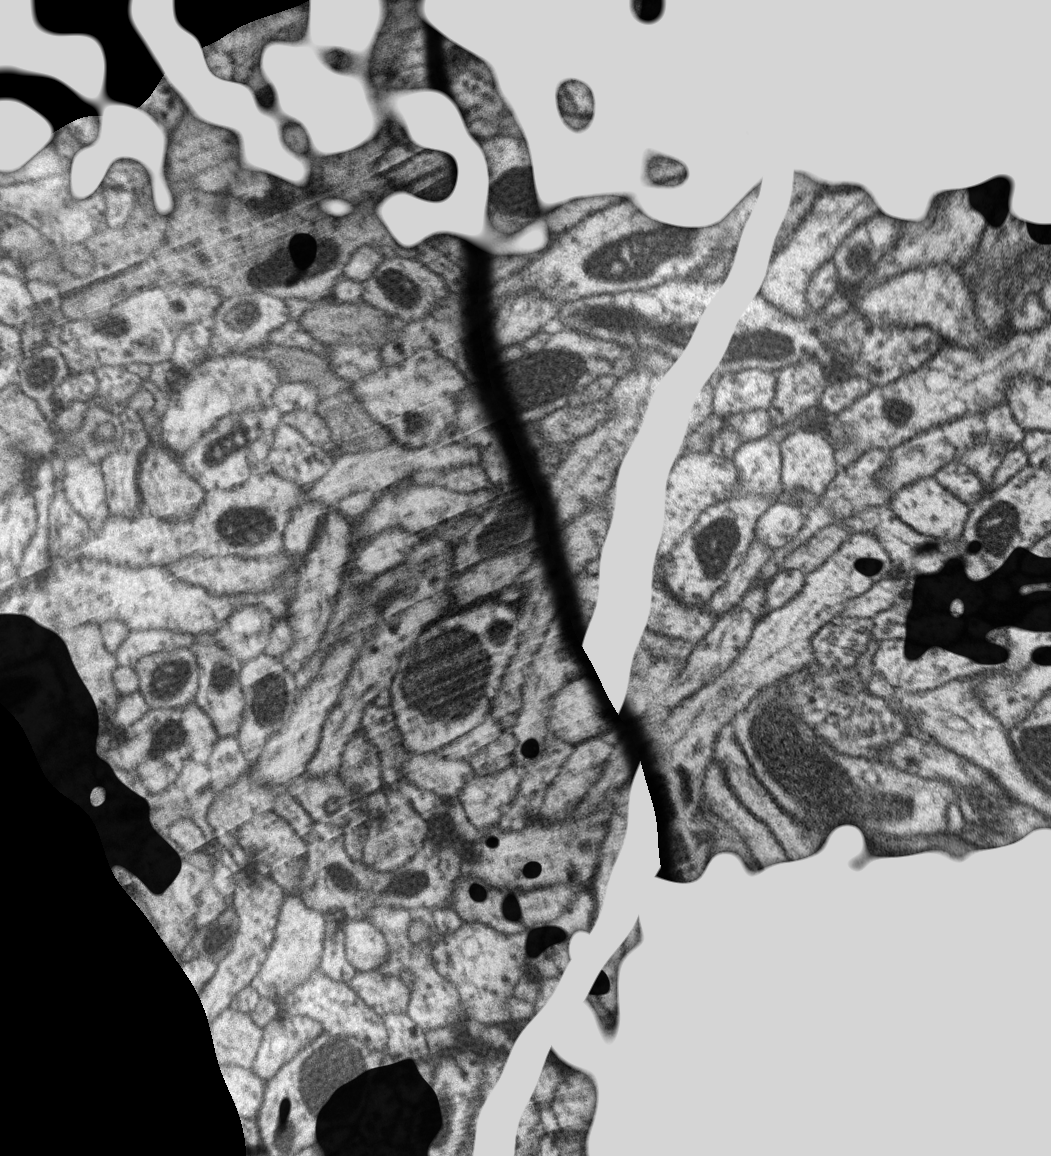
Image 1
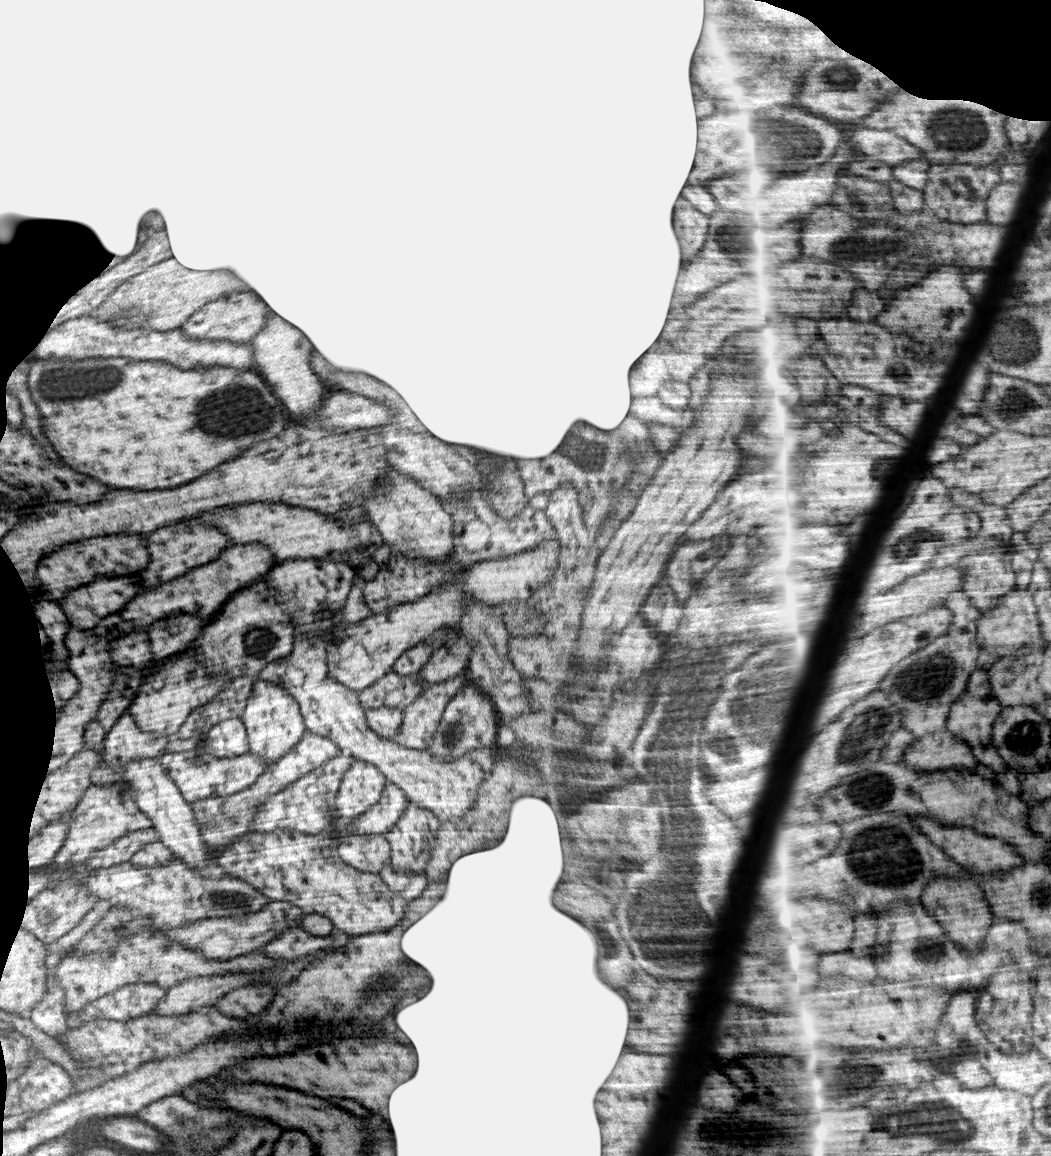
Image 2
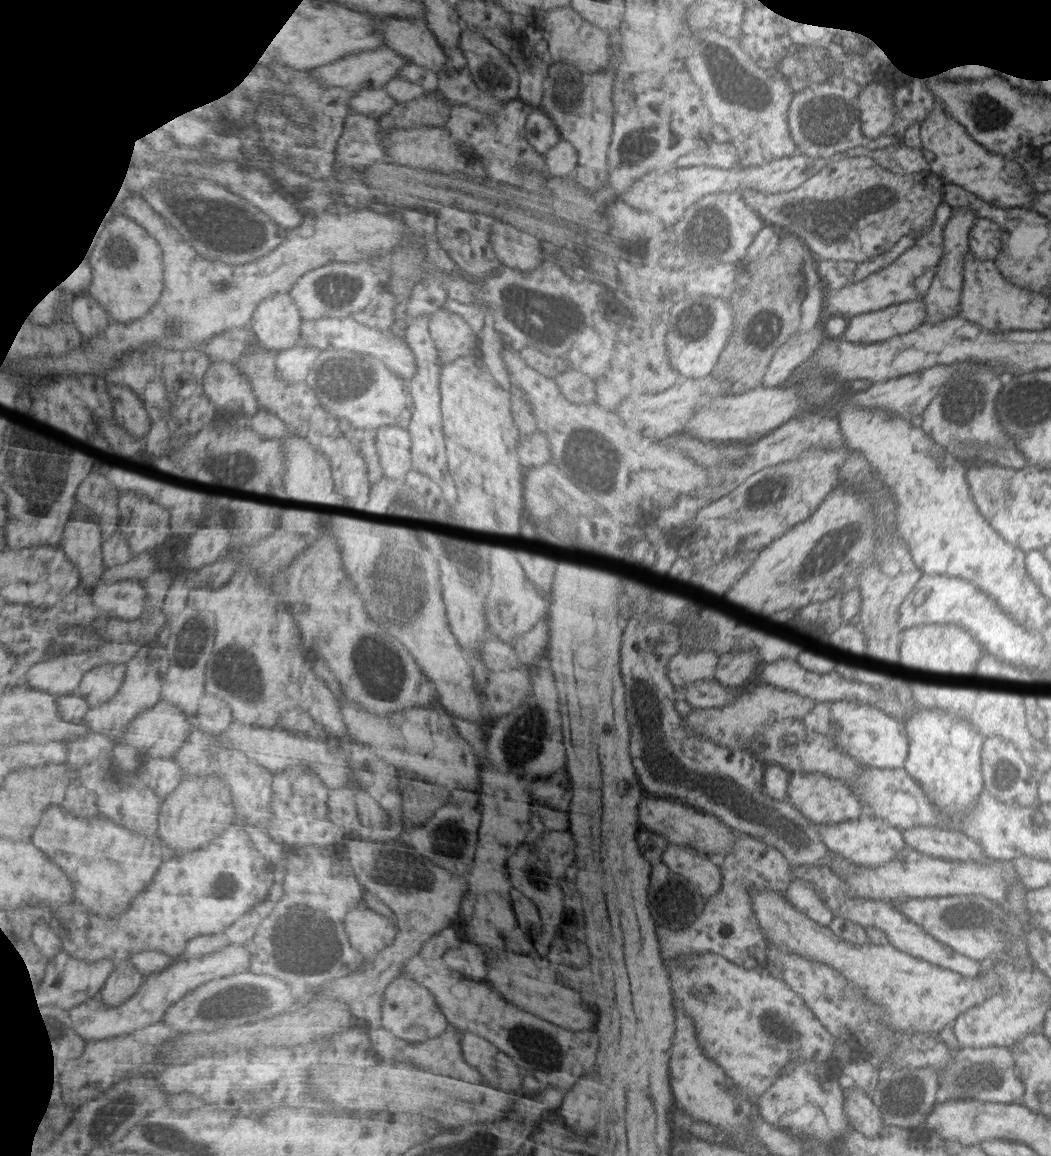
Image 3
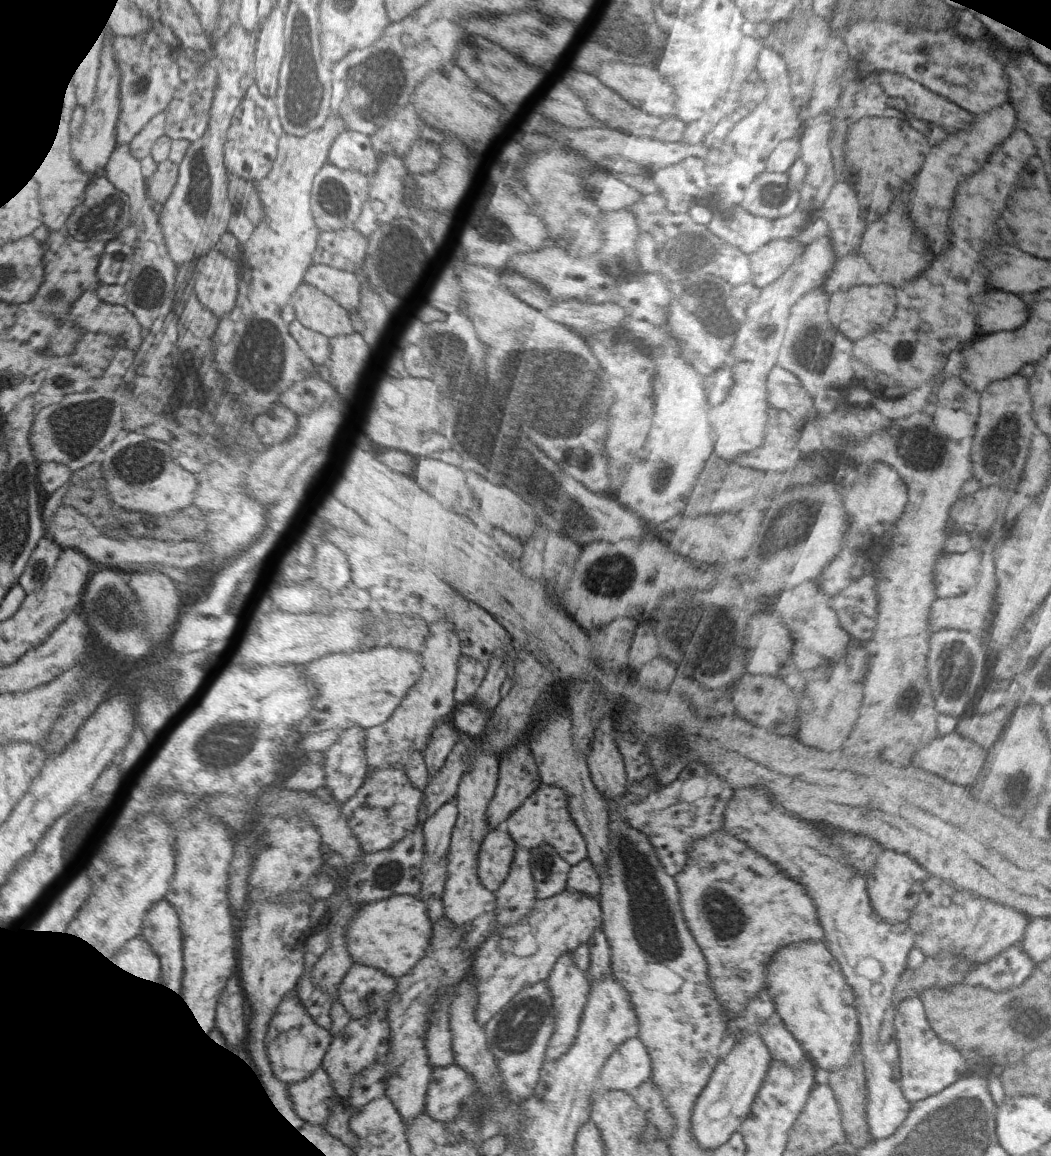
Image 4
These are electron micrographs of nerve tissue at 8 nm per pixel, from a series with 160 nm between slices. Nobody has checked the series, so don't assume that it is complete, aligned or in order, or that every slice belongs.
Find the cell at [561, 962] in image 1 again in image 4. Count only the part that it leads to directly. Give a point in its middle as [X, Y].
[314, 344]

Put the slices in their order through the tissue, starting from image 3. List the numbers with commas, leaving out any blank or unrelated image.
3, 4, 2, 1

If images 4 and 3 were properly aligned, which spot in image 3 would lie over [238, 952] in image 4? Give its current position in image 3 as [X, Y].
[1007, 652]

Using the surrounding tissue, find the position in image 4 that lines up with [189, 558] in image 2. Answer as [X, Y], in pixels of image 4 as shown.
[177, 915]

